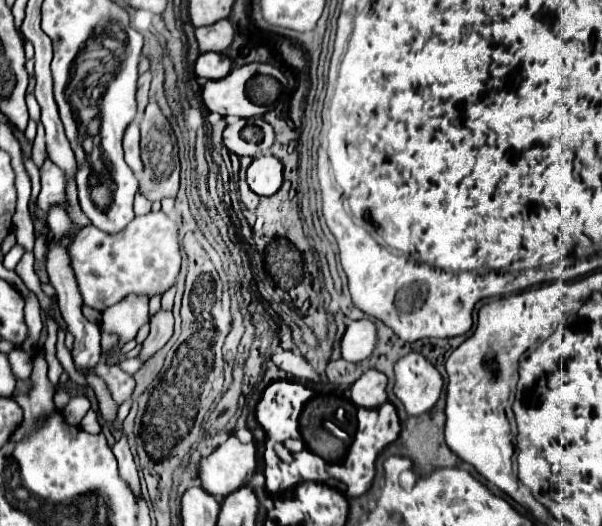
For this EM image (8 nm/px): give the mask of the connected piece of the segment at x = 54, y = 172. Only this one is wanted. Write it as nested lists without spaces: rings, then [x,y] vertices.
[[[45,158],[41,166],[41,194],[37,198],[37,206],[45,214],[49,214],[53,206],[69,210],[65,188],[67,188],[67,174],[57,164],[53,164],[49,158]]]

